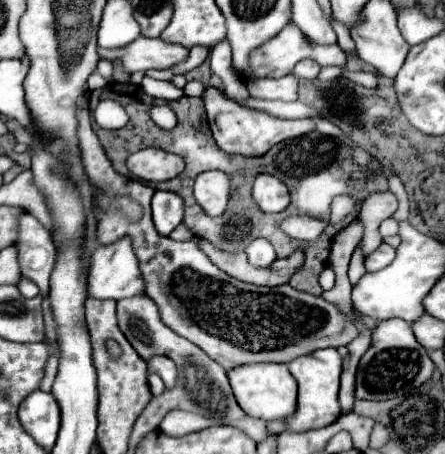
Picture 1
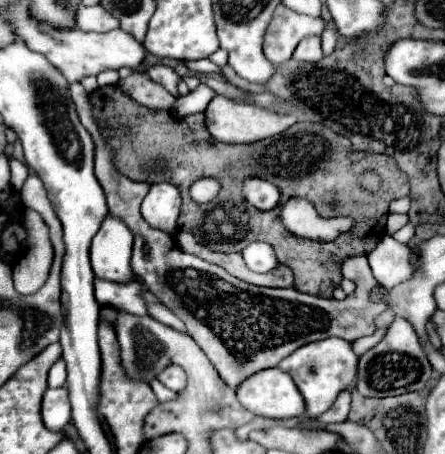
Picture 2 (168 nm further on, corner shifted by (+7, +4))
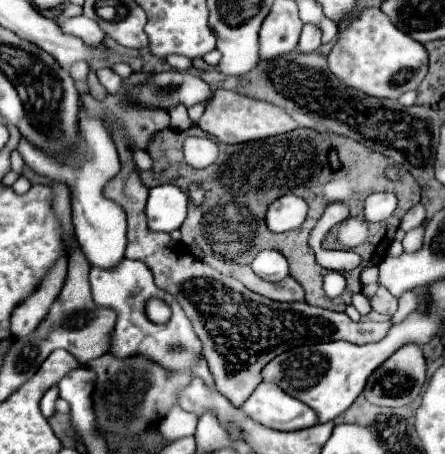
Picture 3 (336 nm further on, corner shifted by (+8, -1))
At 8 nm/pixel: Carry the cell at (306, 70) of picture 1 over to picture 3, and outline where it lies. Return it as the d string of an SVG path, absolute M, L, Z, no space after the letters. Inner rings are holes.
M306 24L304 30L302 30L302 36L300 36L300 42L298 42L298 50L300 52L312 52L320 46L320 30L312 24Z

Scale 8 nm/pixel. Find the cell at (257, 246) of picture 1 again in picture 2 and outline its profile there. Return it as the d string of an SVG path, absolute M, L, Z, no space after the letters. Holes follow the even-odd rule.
M253 241L251 245L247 245L243 249L243 257L245 257L245 263L249 265L249 269L253 269L255 273L269 273L279 263L273 247L263 241Z

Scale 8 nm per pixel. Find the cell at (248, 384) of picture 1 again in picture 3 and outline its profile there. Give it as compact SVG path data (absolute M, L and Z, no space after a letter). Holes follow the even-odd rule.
M262 382L244 402L242 410L254 422L286 432L308 428L318 422L310 406L284 394L284 390L272 382Z

